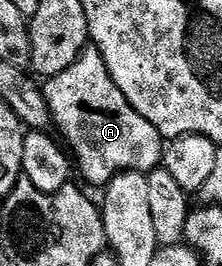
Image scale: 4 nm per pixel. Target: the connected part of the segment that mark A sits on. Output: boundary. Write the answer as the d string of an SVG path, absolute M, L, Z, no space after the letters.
M84 50L65 72L46 83L45 93L54 129L59 129L58 137L65 143L85 181L103 188L119 173L127 170L146 172L162 163L165 140L157 128L125 100L121 88L113 84L113 76L109 76L109 68L105 68L99 50Z

